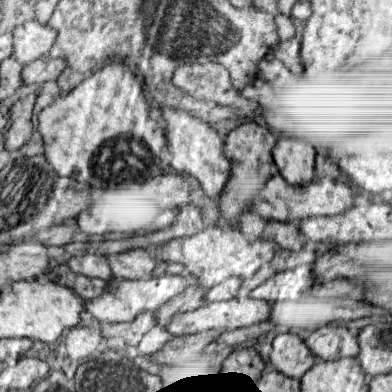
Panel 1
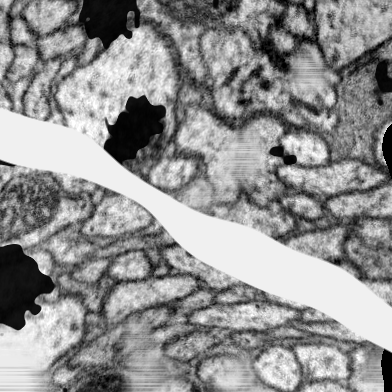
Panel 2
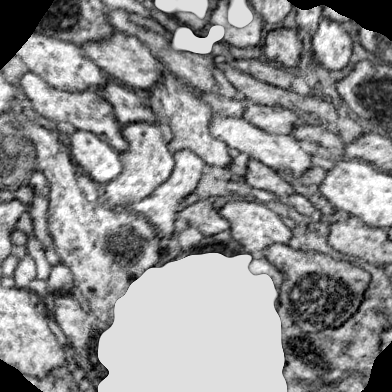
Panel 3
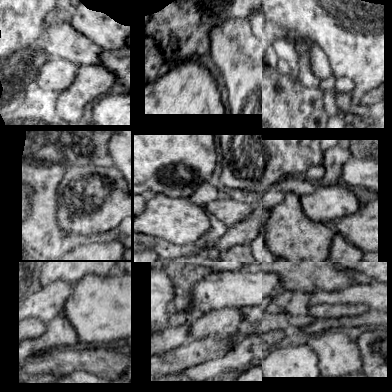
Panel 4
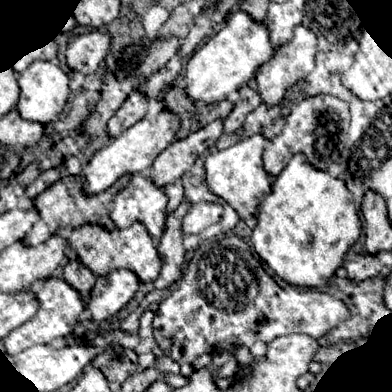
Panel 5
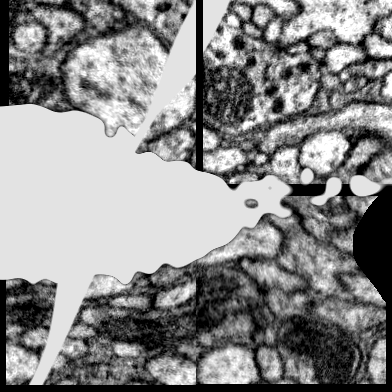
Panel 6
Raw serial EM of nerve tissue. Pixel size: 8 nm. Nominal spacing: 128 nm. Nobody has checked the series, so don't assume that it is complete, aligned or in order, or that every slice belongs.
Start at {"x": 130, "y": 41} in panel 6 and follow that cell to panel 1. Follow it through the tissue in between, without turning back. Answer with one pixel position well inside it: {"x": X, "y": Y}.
{"x": 101, "y": 134}

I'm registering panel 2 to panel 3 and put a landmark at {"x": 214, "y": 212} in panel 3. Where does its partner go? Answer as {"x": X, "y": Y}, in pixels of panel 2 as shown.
{"x": 175, "y": 180}

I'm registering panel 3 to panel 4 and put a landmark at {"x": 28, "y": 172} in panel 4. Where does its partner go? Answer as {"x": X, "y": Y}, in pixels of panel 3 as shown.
{"x": 344, "y": 347}

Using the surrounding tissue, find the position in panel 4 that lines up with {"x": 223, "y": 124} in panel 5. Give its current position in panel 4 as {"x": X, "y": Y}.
{"x": 162, "y": 257}

